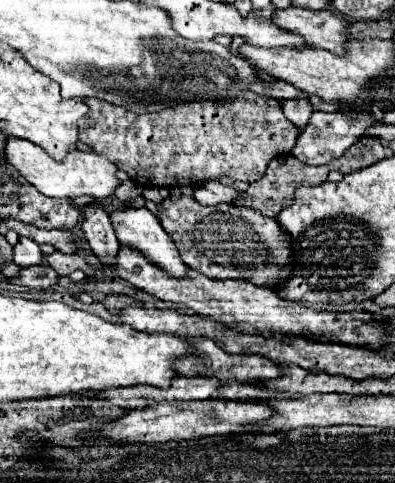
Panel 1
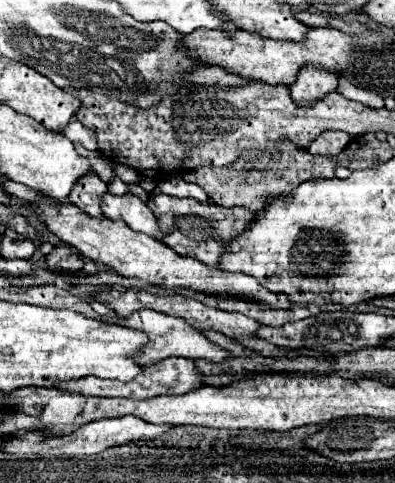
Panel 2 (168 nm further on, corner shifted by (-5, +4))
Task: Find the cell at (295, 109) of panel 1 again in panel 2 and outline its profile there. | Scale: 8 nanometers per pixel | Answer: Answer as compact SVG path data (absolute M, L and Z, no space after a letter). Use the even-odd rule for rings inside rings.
M303 68L303 72L299 72L299 80L291 84L291 96L297 104L307 104L329 92L335 92L337 86L339 76L323 72L323 68Z

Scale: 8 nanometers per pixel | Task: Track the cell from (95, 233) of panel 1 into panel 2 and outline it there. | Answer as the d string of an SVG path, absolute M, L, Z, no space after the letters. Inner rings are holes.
M93 172L91 176L85 176L83 180L79 180L79 184L75 184L75 188L69 194L69 200L89 216L97 218L103 216L99 204L105 192L107 192L107 184Z

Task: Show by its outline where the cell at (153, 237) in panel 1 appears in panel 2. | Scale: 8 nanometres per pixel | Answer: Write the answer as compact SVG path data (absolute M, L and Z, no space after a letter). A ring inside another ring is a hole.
M107 192L107 196L103 196L101 212L109 220L123 220L133 230L141 230L157 240L161 238L157 218L151 214L147 204L131 192L123 194L123 196L115 196L115 194Z

